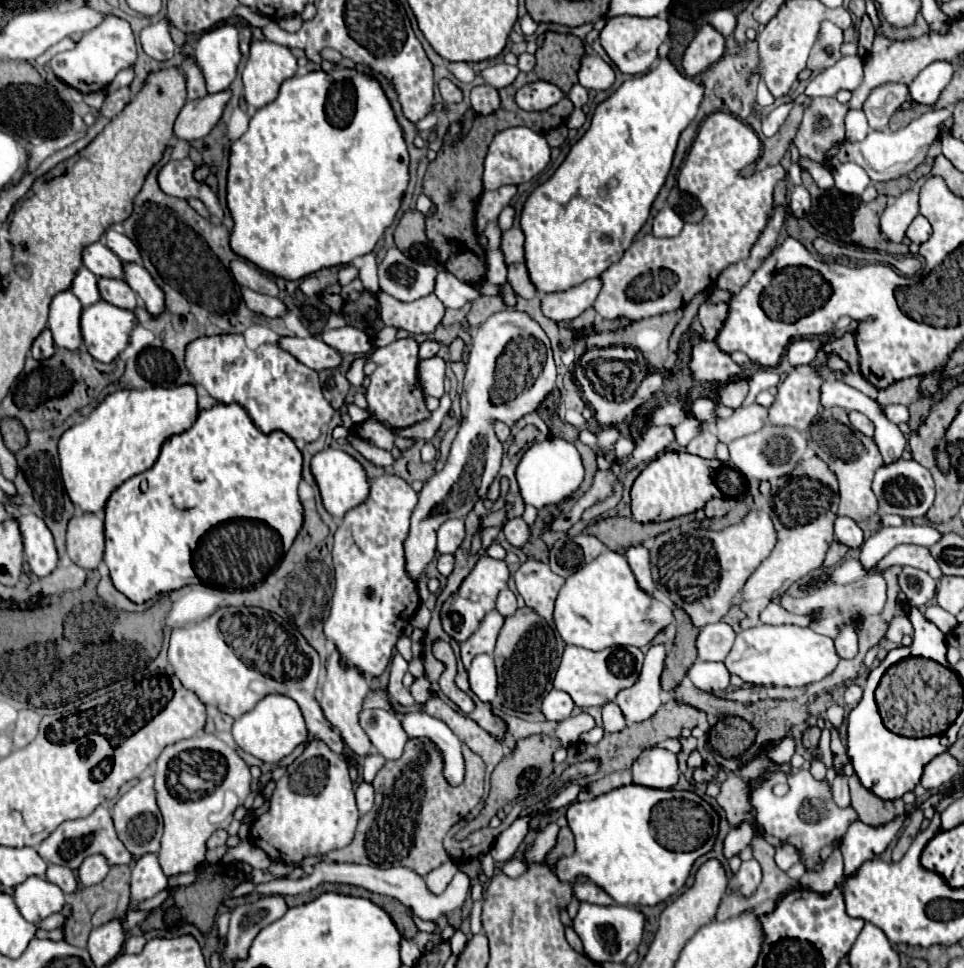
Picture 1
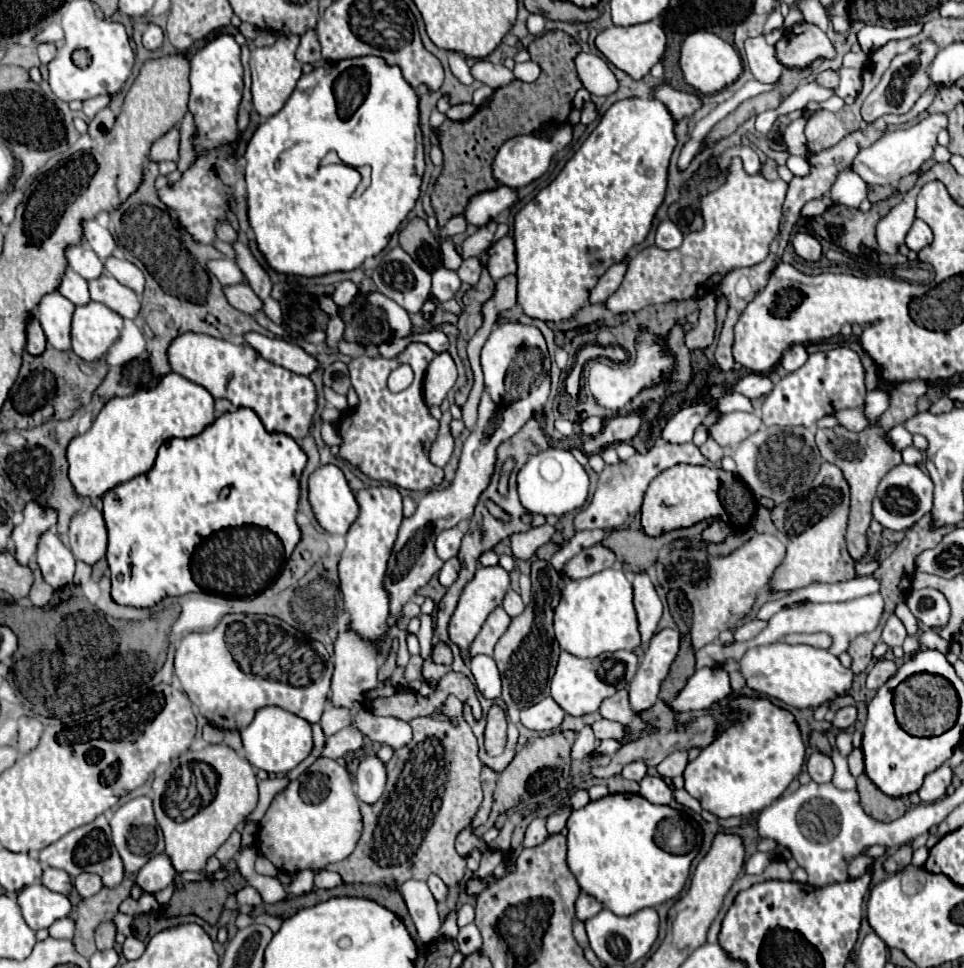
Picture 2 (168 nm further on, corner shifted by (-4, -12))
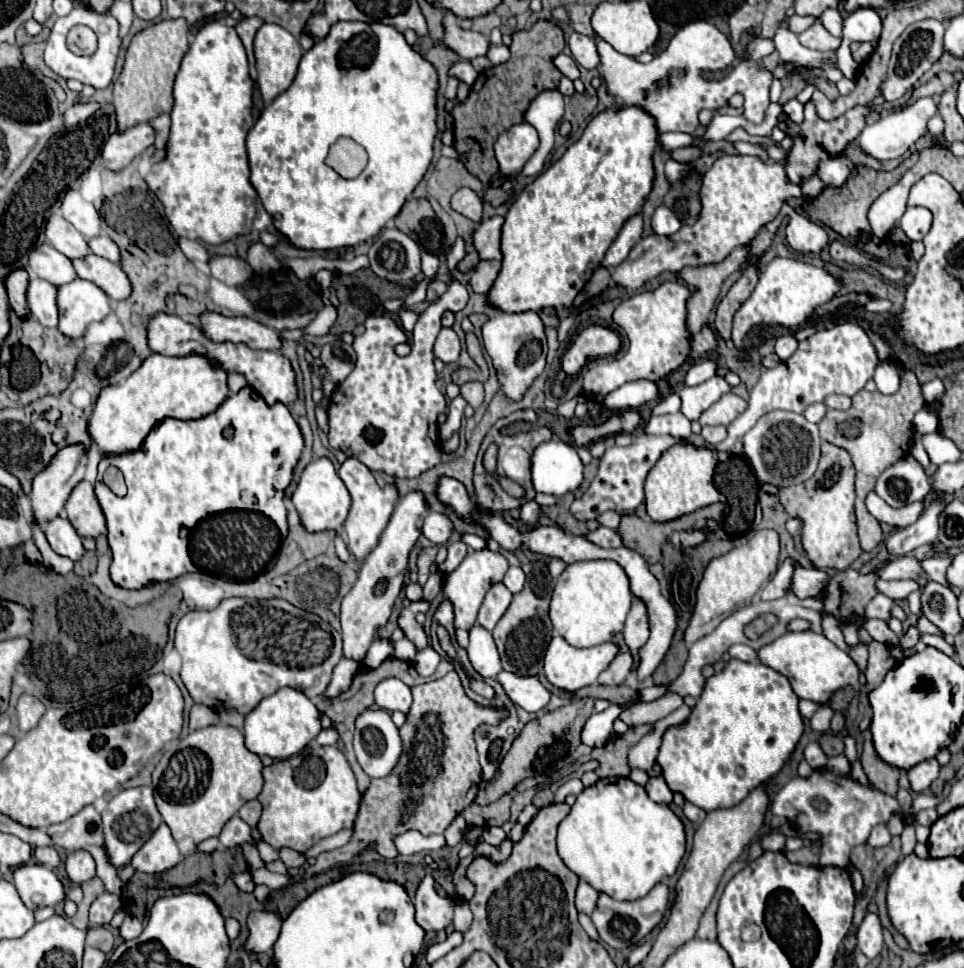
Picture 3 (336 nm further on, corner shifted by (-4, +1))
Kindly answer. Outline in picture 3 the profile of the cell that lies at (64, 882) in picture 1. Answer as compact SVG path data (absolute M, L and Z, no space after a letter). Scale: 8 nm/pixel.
M35 847L33 855L35 855L35 859L39 863L43 863L43 865L47 865L51 869L55 869L59 865L59 853L57 853L55 847Z

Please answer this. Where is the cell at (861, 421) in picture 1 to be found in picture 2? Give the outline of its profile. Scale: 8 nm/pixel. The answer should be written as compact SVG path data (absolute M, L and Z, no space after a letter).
M863 408L839 410L839 412L835 412L835 416L837 416L839 424L845 426L847 430L851 430L851 432L863 432L863 430L869 426L867 418L863 416Z

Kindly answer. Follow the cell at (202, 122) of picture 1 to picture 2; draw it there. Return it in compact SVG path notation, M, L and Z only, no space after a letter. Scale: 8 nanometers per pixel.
M179 128L169 130L163 138L159 138L159 142L155 142L155 146L151 148L151 158L155 162L177 162L179 160Z

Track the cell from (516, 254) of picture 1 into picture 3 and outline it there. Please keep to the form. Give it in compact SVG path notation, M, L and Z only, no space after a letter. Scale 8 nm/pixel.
M495 215L491 219L483 219L473 231L473 247L479 259L497 259L501 261L499 243L501 243L501 227L503 217Z

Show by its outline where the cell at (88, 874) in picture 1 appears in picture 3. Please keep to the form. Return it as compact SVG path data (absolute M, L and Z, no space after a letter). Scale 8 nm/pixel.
M85 849L79 851L69 851L67 853L67 875L75 885L81 885L89 879L95 877L95 861L91 857L91 853L87 853Z

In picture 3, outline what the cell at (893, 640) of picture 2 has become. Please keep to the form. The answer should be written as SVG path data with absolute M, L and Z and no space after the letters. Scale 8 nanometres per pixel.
M877 593L877 595L867 603L865 615L867 615L867 617L877 617L877 619L887 621L887 619L891 617L891 615L889 615L891 607L893 607L893 599L889 599L889 597L883 595L883 593Z

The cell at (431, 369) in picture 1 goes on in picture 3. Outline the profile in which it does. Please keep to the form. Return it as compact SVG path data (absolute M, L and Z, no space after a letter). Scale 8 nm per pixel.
M443 327L439 337L437 337L437 341L435 341L435 355L443 363L453 363L453 361L457 361L459 351L461 351L461 345L459 345L457 333L453 329Z

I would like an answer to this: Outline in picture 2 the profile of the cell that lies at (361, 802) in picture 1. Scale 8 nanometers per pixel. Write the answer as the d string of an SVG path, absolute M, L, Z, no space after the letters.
M367 756L365 760L361 760L359 770L355 774L357 798L365 804L375 804L383 794L385 780L387 780L385 766L375 756Z

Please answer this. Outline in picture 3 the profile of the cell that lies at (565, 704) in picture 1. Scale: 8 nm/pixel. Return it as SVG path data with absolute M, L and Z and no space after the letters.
M501 671L497 681L503 685L511 701L529 713L541 711L549 703L549 691L541 685L537 677L521 677L511 671Z

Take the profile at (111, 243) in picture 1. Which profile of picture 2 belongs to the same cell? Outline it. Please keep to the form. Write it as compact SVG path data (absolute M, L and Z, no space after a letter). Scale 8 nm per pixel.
M91 220L91 222L83 222L83 230L85 230L85 242L89 242L89 246L95 250L95 254L101 260L107 260L109 256L113 256L113 250L117 248L117 244L107 228L99 226L97 220Z

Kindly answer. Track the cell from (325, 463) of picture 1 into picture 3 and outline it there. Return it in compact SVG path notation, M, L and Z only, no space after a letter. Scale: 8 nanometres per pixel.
M325 457L311 461L303 469L301 479L297 483L297 489L291 495L291 501L293 501L293 505L295 505L297 513L299 513L301 525L309 533L319 533L319 531L327 531L327 529L339 531L341 525L345 523L349 507L351 507L351 497L347 493L347 487L339 479L333 463L329 459L325 459Z

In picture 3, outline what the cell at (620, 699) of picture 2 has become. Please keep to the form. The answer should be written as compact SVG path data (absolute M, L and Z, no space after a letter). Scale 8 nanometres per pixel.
M621 651L615 655L615 659L609 663L609 667L599 675L601 685L619 685L627 681L631 673L631 653Z

